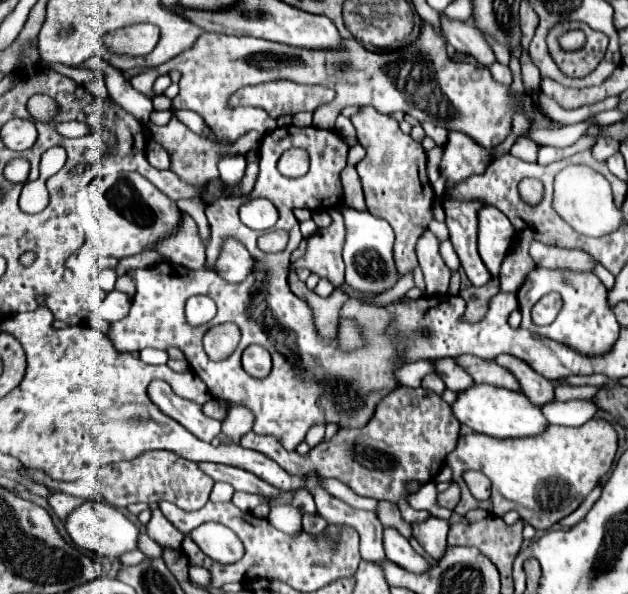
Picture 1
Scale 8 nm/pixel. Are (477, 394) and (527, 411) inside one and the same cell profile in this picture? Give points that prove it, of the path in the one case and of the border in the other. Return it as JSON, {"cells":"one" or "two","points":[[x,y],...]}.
{"cells":"one","points":[[488,409]]}

